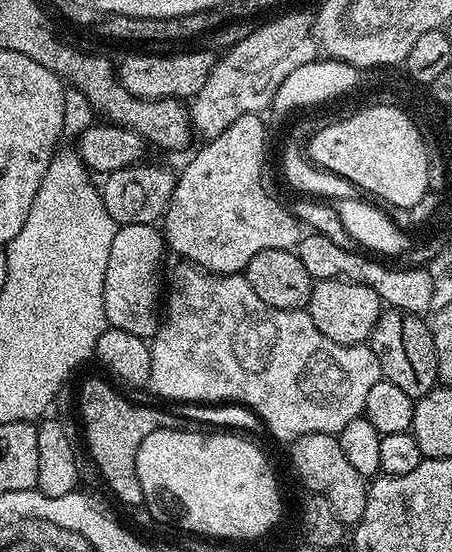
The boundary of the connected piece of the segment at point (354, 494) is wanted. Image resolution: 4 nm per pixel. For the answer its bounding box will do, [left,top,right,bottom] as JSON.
[289,433,368,527]

